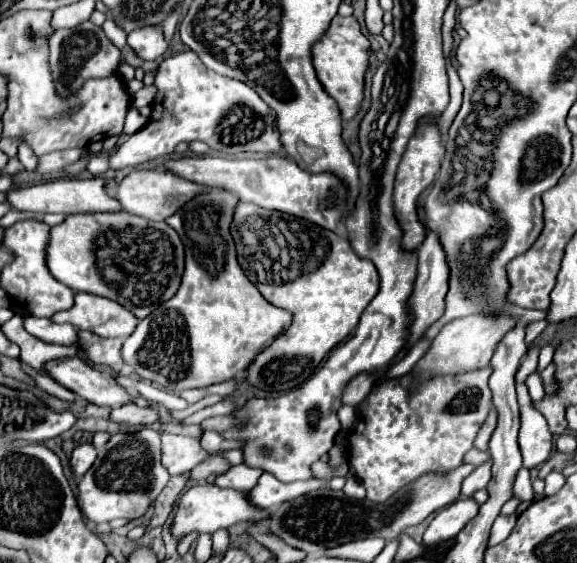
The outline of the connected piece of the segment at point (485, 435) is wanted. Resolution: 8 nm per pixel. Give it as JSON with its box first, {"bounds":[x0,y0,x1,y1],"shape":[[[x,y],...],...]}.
{"bounds":[476,410,496,448],"shape":[[[490,410],[490,414],[488,414],[488,418],[486,418],[486,422],[482,424],[482,428],[480,428],[480,432],[478,432],[478,436],[476,436],[476,448],[488,448],[488,440],[490,440],[490,436],[492,436],[492,432],[494,432],[494,428],[496,428],[496,410]]]}

